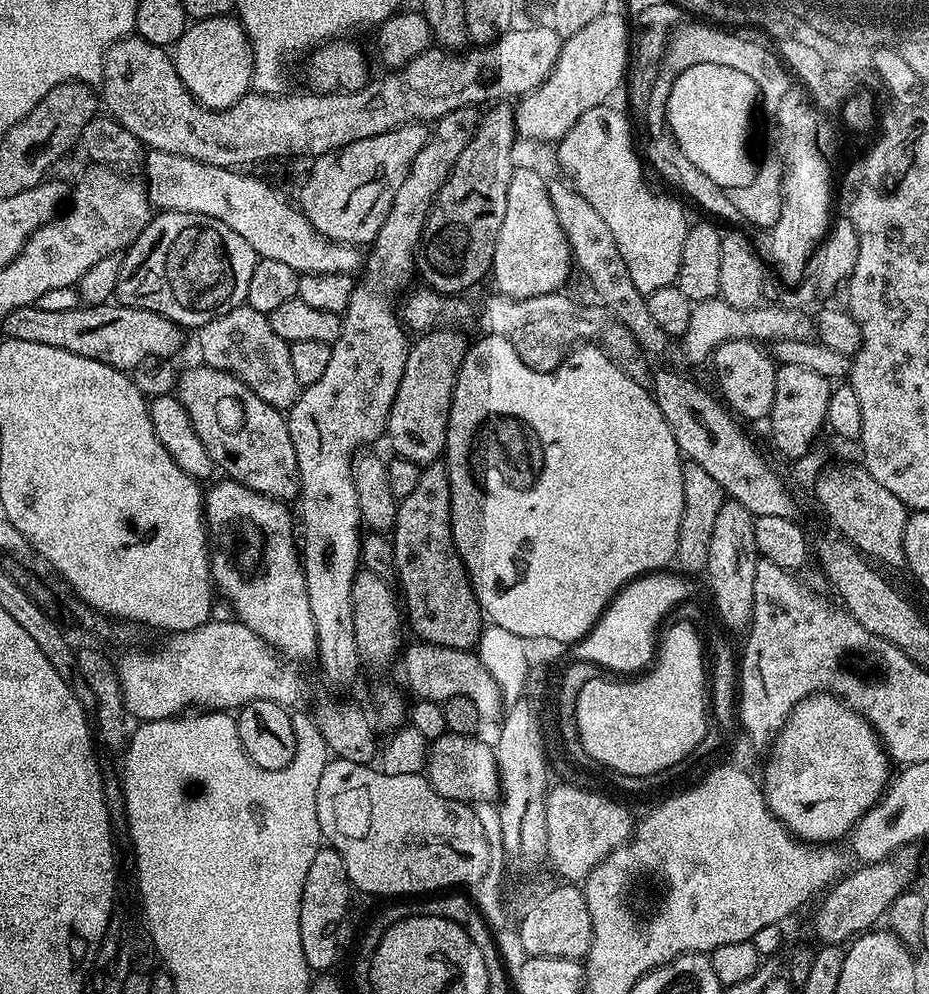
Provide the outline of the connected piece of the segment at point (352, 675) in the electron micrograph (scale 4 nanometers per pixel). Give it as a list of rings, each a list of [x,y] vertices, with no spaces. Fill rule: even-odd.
[[[476,106],[459,108],[458,110],[450,110],[450,114],[446,114],[441,120],[435,121],[435,123],[431,125],[428,141],[422,146],[422,150],[418,150],[418,158],[414,158],[414,162],[406,174],[406,179],[403,180],[402,186],[398,186],[398,194],[394,194],[394,202],[390,206],[390,214],[386,214],[386,222],[382,222],[382,230],[378,230],[378,234],[372,239],[370,245],[370,251],[372,251],[372,253],[370,253],[369,256],[367,253],[366,263],[363,265],[362,275],[359,277],[361,280],[358,280],[358,283],[353,287],[350,306],[342,313],[344,325],[342,326],[340,336],[337,338],[336,343],[332,345],[330,362],[326,365],[326,370],[322,373],[322,378],[318,378],[318,382],[307,385],[294,402],[294,406],[287,409],[286,412],[288,429],[290,430],[290,442],[294,442],[294,454],[298,458],[298,474],[300,475],[300,494],[298,497],[300,516],[298,512],[298,520],[299,523],[300,520],[304,523],[304,540],[302,536],[302,563],[304,565],[304,581],[306,582],[306,598],[310,602],[310,614],[314,618],[314,630],[316,631],[315,659],[317,661],[320,660],[320,668],[324,671],[323,679],[327,681],[328,684],[332,683],[333,680],[340,680],[340,683],[336,686],[336,688],[340,690],[344,690],[344,680],[350,680],[354,684],[357,683],[358,677],[360,676],[360,664],[362,665],[362,657],[358,650],[358,637],[354,634],[354,614],[352,613],[352,587],[354,586],[356,573],[361,567],[360,541],[362,539],[362,531],[360,532],[360,528],[362,529],[362,521],[360,518],[360,511],[358,510],[358,494],[354,490],[354,474],[352,473],[352,466],[358,453],[361,450],[367,449],[364,447],[366,447],[367,444],[374,443],[379,436],[381,439],[381,437],[385,435],[388,427],[388,415],[392,409],[394,398],[398,394],[398,386],[402,382],[402,370],[406,370],[406,358],[408,357],[406,349],[410,344],[410,340],[407,340],[409,337],[406,335],[406,329],[402,323],[401,317],[398,315],[398,297],[405,291],[403,288],[411,282],[412,276],[414,280],[414,273],[416,272],[416,248],[420,244],[420,235],[426,226],[428,215],[432,209],[432,204],[436,201],[436,195],[442,190],[446,178],[451,174],[454,162],[458,162],[458,154],[462,154],[462,150],[466,150],[466,142],[470,142],[470,138],[474,138],[474,134],[480,125],[481,115],[481,109]]]

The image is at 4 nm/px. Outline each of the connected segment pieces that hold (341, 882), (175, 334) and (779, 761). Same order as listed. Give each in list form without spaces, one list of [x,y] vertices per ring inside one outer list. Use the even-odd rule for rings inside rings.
[[[321,846],[318,854],[314,854],[314,862],[310,862],[310,870],[306,870],[300,903],[302,954],[309,969],[317,973],[327,973],[340,956],[340,923],[348,912],[348,892],[350,885],[342,858],[331,846]]]
[[[119,302],[81,306],[74,310],[51,311],[35,306],[19,308],[6,317],[2,328],[3,335],[9,340],[58,346],[58,350],[70,350],[70,354],[94,358],[121,370],[135,368],[144,358],[175,357],[185,336],[180,325],[170,318],[145,308],[128,308]]]
[[[817,694],[814,696],[807,696],[805,700],[800,700],[795,706],[794,710],[788,716],[783,728],[780,730],[778,737],[774,742],[774,749],[772,754],[772,762],[764,770],[764,780],[762,776],[762,787],[764,790],[764,801],[768,803],[768,808],[777,816],[778,819],[784,824],[784,827],[792,833],[793,836],[809,843],[809,844],[826,844],[829,842],[840,842],[840,840],[849,835],[852,827],[855,826],[857,820],[860,820],[870,809],[873,804],[884,795],[885,788],[890,783],[890,772],[888,776],[888,764],[890,765],[890,757],[884,751],[884,746],[880,742],[879,736],[876,731],[872,729],[872,725],[859,716],[858,713],[848,707],[843,701],[837,700],[831,694]]]

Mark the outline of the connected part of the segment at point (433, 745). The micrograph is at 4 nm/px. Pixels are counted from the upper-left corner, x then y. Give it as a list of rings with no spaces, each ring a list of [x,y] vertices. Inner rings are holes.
[[[448,732],[427,745],[426,775],[442,798],[463,800],[475,806],[499,797],[500,775],[493,745],[476,739],[475,735],[460,736],[457,732]]]

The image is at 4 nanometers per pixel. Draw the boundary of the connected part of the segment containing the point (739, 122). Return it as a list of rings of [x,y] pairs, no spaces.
[[[713,63],[690,66],[682,70],[672,81],[668,92],[668,105],[664,107],[666,128],[673,141],[694,162],[706,178],[718,182],[724,189],[750,186],[756,181],[757,165],[748,157],[748,123],[752,120],[752,107],[756,104],[758,89],[756,83],[747,74],[734,70],[731,66],[718,66]]]

